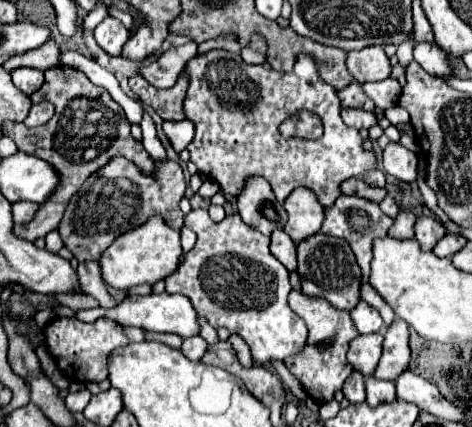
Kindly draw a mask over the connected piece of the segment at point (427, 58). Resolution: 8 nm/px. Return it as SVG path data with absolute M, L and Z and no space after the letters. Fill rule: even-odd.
M416 44L414 46L414 60L432 76L448 76L450 66L446 62L446 52L436 44Z

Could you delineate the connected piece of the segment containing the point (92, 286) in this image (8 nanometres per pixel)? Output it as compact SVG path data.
M99 261L81 262L77 268L78 278L80 278L80 290L84 294L94 296L102 308L114 308L118 306L118 300L110 296L106 290L106 284L100 276Z

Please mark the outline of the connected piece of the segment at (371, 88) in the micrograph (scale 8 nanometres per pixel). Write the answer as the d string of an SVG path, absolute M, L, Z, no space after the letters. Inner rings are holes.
M386 78L382 82L364 82L362 84L364 94L374 100L378 110L388 110L398 102L398 80Z

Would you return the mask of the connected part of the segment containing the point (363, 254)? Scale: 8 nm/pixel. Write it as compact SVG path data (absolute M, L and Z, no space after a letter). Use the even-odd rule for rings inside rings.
M340 196L340 198L336 200L336 204L326 210L326 220L324 220L324 224L322 224L322 232L324 232L324 234L336 236L336 238L344 238L344 240L350 244L352 252L356 254L358 266L360 266L360 270L362 270L360 298L362 298L366 304L374 306L374 308L380 312L380 316L382 316L382 320L384 320L386 326L394 320L394 310L390 310L390 306L386 306L386 300L370 286L368 278L370 278L372 242L374 242L374 238L386 238L386 232L388 232L390 226L392 226L392 218L386 216L386 214L380 210L380 206L378 206L376 202L370 202L370 200L360 198L360 196Z

